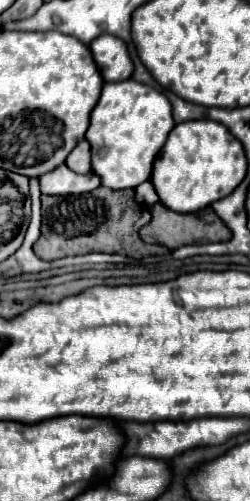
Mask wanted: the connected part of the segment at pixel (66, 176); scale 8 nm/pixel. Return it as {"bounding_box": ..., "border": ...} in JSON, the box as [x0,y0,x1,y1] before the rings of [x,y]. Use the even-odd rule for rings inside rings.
{"bounding_box":[40,166,100,196],"border":[[[58,166],[50,174],[40,176],[40,190],[42,194],[56,194],[56,196],[66,196],[66,194],[84,194],[100,186],[100,178],[96,174],[76,174],[68,170],[68,166]]]}

